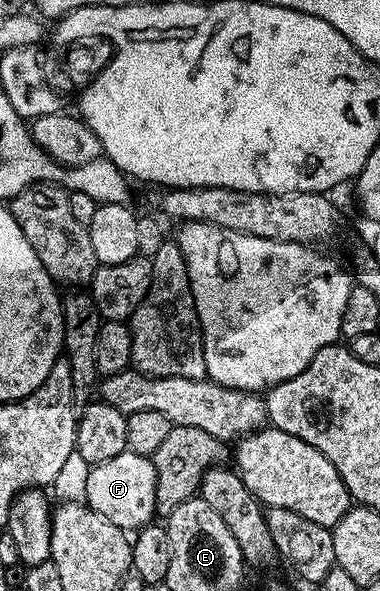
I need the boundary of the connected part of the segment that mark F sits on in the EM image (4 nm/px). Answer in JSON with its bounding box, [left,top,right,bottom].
[85,451,157,531]

